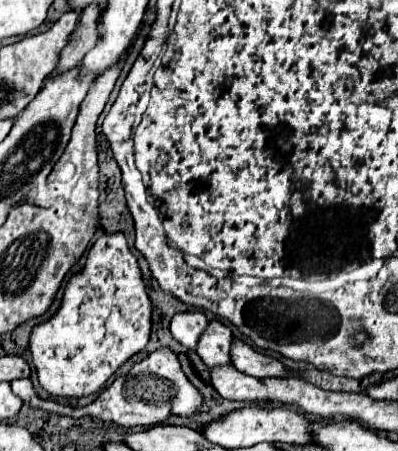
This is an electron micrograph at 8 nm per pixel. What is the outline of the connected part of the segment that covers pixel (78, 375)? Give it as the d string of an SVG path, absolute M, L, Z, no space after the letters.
M123 232L107 234L87 252L87 260L81 272L73 274L67 282L59 310L41 324L35 324L29 338L29 352L37 368L39 386L55 398L81 398L105 388L107 380L125 364L133 354L145 350L153 324L153 304L147 296L147 286Z

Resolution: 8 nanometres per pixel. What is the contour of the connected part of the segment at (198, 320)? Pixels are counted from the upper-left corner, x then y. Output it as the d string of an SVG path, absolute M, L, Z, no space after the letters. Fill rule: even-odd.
M183 312L183 314L173 316L169 328L171 328L173 338L179 344L183 344L189 350L195 350L207 324L209 324L209 320L205 318L203 312Z

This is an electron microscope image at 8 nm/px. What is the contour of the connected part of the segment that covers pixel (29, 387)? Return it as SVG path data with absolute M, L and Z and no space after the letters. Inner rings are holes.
M161 348L155 350L153 354L149 354L147 358L143 358L141 362L137 362L131 372L125 378L117 378L111 386L107 386L99 398L85 406L85 408L71 408L71 406L61 406L57 402L51 400L43 400L35 394L33 384L29 378L21 378L21 380L13 380L11 382L13 392L27 404L33 408L41 408L45 412L53 412L53 414L61 414L61 416L69 416L69 418L83 418L83 416L93 416L99 418L103 422L115 422L123 428L135 428L135 426L153 426L153 424L163 424L171 414L177 416L185 416L191 418L195 416L201 406L203 406L203 396L201 392L189 382L189 378L185 376L185 372L181 370L181 364L177 360L177 356L169 350L169 348Z

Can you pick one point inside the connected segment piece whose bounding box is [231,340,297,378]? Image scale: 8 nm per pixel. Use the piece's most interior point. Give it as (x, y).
(246, 359)

